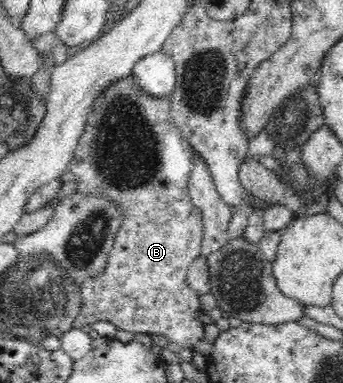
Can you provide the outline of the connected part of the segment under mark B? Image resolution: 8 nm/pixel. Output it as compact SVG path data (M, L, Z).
M133 74L124 78L124 80L116 80L112 82L94 102L92 106L92 114L88 116L88 124L83 128L80 142L74 150L74 156L68 163L68 170L74 174L76 180L76 191L84 196L103 196L109 198L111 202L115 202L116 207L120 209L120 213L124 215L122 218L122 226L118 229L115 236L115 242L106 262L106 268L89 280L83 282L81 286L81 309L79 315L74 321L73 327L80 329L82 326L94 324L99 320L107 320L112 322L116 328L133 332L134 334L141 332L149 335L164 334L168 342L178 344L180 348L189 348L192 350L194 344L199 340L204 339L204 323L198 319L198 314L204 312L201 310L198 294L190 288L187 283L187 274L192 266L192 262L200 257L202 232L204 232L204 222L201 216L201 211L192 202L192 197L189 195L189 176L193 169L195 151L187 139L184 139L183 134L176 124L172 123L172 104L169 98L157 98L145 92L137 84Z

